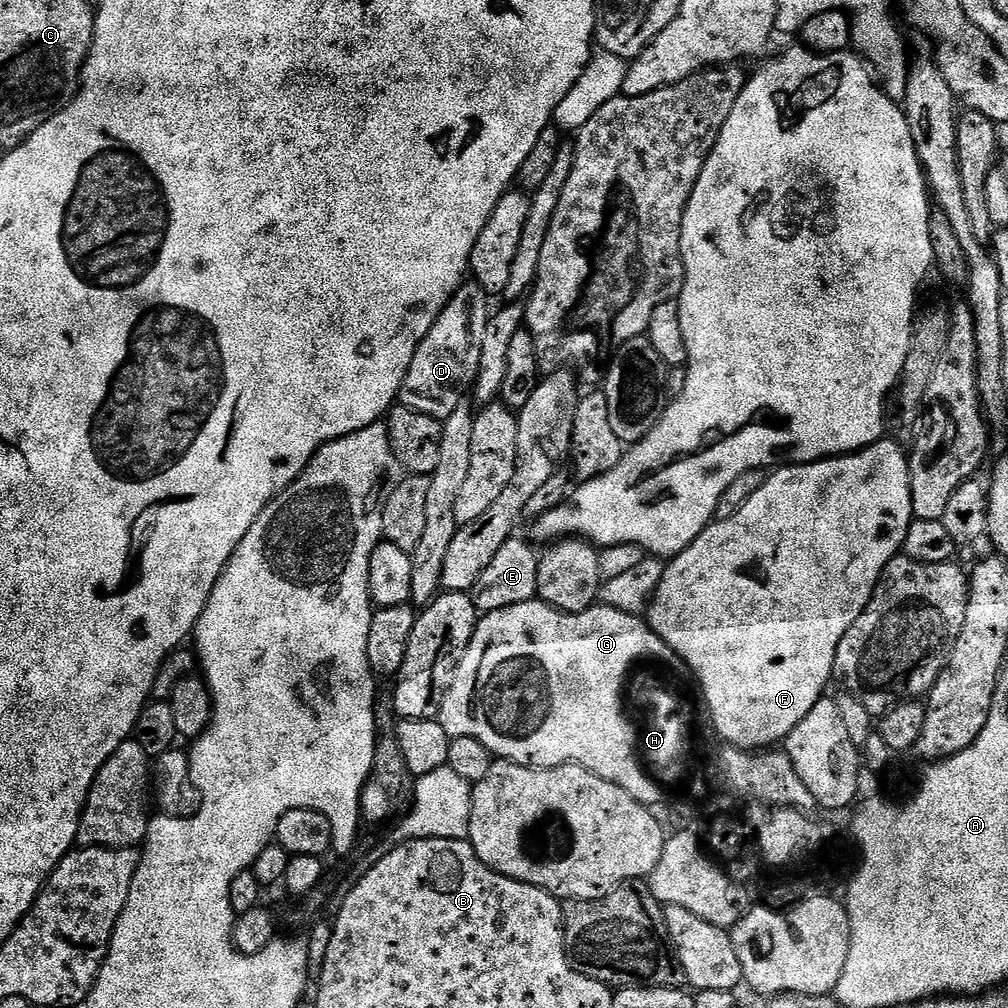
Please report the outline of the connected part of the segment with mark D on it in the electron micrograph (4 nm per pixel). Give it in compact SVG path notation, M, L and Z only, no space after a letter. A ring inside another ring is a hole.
M465 282L460 289L452 295L451 302L444 307L442 314L430 326L430 334L422 338L418 350L414 354L414 362L410 362L410 370L404 379L404 385L400 391L399 403L406 408L413 408L422 414L432 416L434 419L443 422L462 403L464 391L466 393L476 382L479 374L479 358L482 357L482 340L486 336L486 328L490 317L488 310L490 297L475 282Z

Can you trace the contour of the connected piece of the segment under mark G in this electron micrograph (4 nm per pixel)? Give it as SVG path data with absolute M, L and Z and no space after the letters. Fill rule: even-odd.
M537 598L530 602L522 602L518 606L506 606L506 610L494 610L481 615L476 622L476 629L472 635L470 646L458 666L458 674L454 674L454 686L450 686L450 694L446 694L446 702L442 702L442 710L438 717L440 725L446 730L448 737L461 736L462 738L478 738L486 750L492 752L493 757L501 760L512 760L527 768L557 768L563 764L580 764L588 768L598 778L616 784L626 794L634 797L639 804L656 806L657 793L655 788L640 775L632 758L632 724L640 724L640 720L648 720L648 704L660 696L656 688L680 688L680 663L684 659L653 630L647 619L631 612L614 610L603 606L593 606L584 612L559 612ZM630 668L636 668L632 676L636 681L628 680Z

